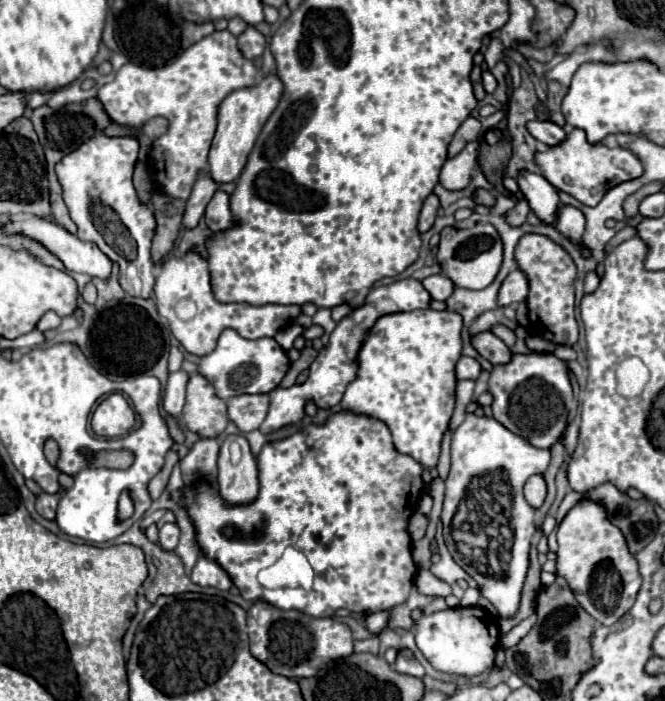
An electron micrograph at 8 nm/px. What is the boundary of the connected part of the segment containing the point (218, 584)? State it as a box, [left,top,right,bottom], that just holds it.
[191,554,231,590]

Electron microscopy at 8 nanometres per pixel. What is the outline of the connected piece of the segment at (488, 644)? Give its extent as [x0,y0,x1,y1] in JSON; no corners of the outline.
[413,608,499,676]

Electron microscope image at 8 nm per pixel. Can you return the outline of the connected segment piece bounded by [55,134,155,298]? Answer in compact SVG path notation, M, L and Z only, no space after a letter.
M95 134L91 140L81 144L75 152L67 154L57 166L57 176L63 186L63 200L69 208L69 214L73 222L77 224L79 232L77 236L85 242L95 242L97 248L109 256L113 262L119 264L119 284L125 290L127 296L139 296L139 298L153 298L153 260L151 260L151 238L155 230L155 218L151 206L143 206L137 200L131 176L133 166L137 160L139 144L135 138L109 138L105 134Z

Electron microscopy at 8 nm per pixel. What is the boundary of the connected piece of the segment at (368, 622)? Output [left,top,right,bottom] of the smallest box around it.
[365,610,391,634]

